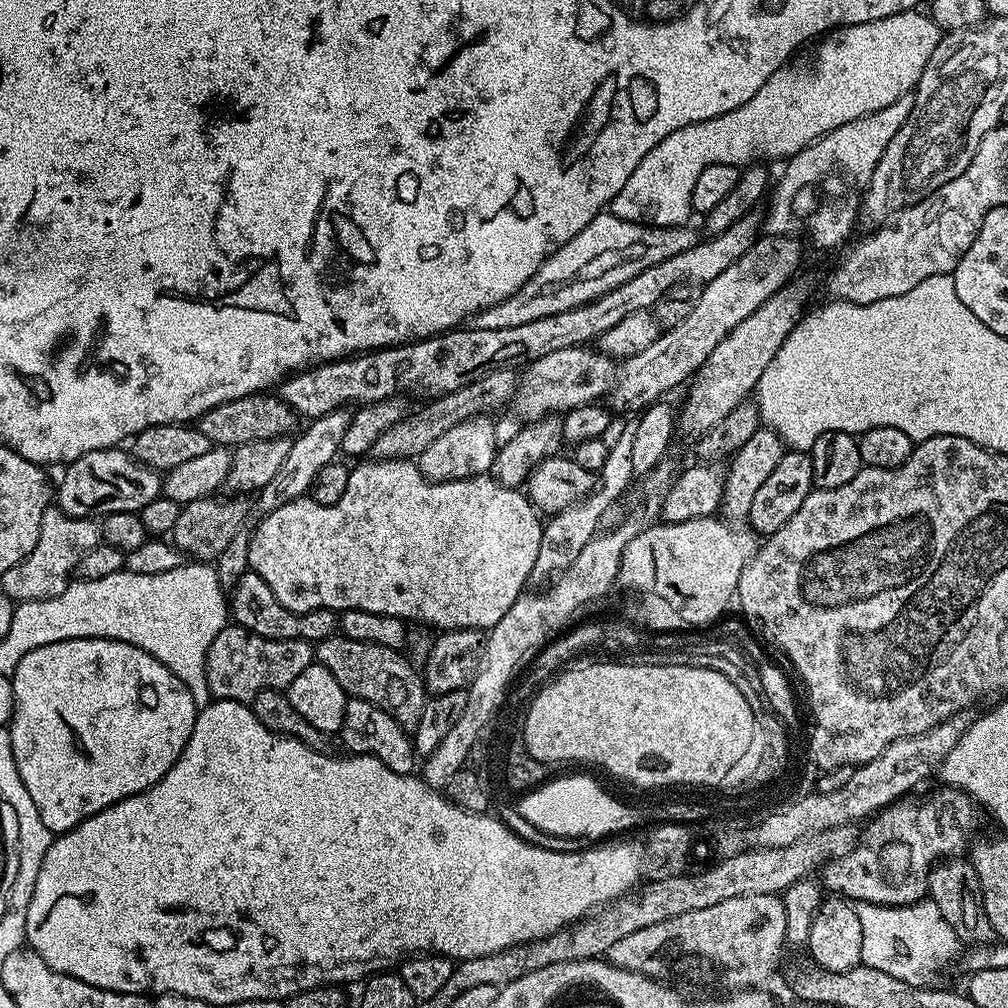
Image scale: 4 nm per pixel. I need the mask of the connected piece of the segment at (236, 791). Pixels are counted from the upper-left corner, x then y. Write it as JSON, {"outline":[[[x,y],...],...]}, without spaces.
{"outline":[[[213,699],[211,704],[199,709],[196,713],[194,730],[190,734],[190,742],[182,750],[178,762],[170,766],[168,773],[154,786],[142,790],[125,800],[119,800],[114,806],[86,818],[78,826],[74,826],[69,832],[59,833],[53,839],[50,850],[46,850],[46,858],[42,858],[41,869],[38,870],[37,882],[34,883],[34,894],[30,894],[30,906],[26,911],[26,930],[24,939],[27,947],[50,966],[50,970],[66,974],[70,978],[78,978],[90,986],[98,986],[102,990],[111,992],[125,992],[135,996],[151,994],[153,996],[185,996],[206,1002],[209,1006],[216,1004],[232,1004],[239,1006],[242,1002],[251,1000],[278,1000],[287,1001],[288,997],[298,994],[302,990],[314,990],[328,986],[344,986],[347,980],[360,980],[379,973],[381,969],[388,970],[399,965],[401,961],[413,954],[435,954],[447,956],[453,962],[469,960],[470,958],[482,958],[486,954],[498,954],[507,948],[513,948],[519,944],[525,944],[531,940],[541,940],[555,932],[561,932],[569,924],[584,919],[585,916],[595,913],[606,904],[613,903],[630,892],[630,886],[636,886],[636,855],[641,849],[632,844],[616,844],[620,842],[604,842],[599,846],[584,849],[578,853],[554,853],[553,850],[543,849],[542,846],[532,845],[514,833],[495,815],[482,812],[465,812],[457,804],[452,803],[443,791],[432,788],[419,775],[398,774],[390,770],[378,758],[373,756],[357,756],[355,754],[343,754],[344,756],[327,756],[324,752],[315,752],[308,744],[303,744],[303,739],[294,736],[283,736],[277,732],[266,730],[258,718],[254,718],[251,707],[247,703],[238,700]]]}

